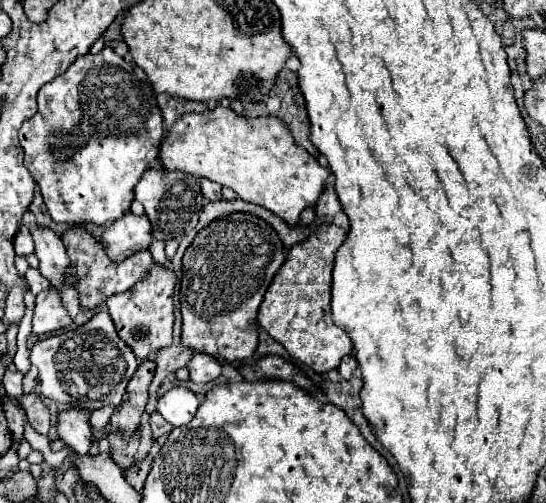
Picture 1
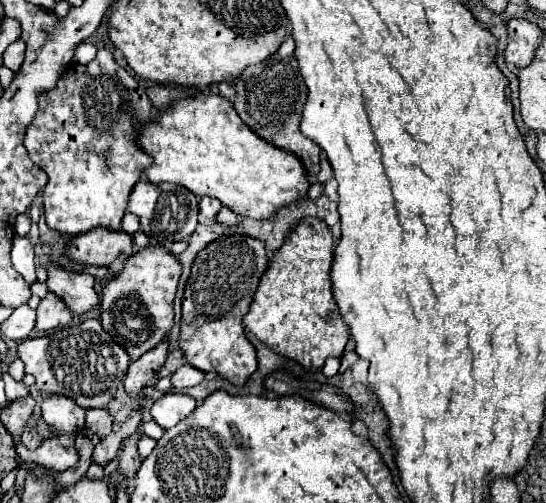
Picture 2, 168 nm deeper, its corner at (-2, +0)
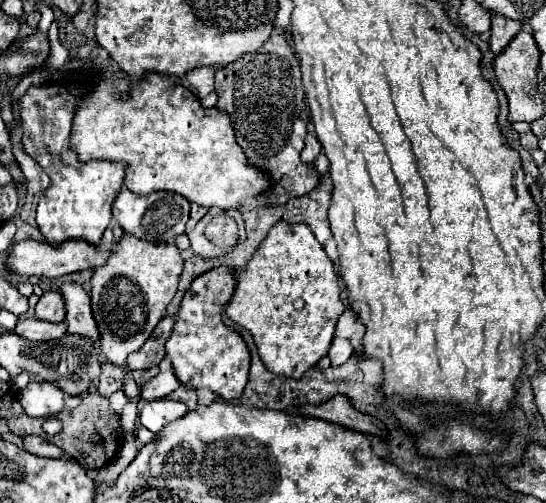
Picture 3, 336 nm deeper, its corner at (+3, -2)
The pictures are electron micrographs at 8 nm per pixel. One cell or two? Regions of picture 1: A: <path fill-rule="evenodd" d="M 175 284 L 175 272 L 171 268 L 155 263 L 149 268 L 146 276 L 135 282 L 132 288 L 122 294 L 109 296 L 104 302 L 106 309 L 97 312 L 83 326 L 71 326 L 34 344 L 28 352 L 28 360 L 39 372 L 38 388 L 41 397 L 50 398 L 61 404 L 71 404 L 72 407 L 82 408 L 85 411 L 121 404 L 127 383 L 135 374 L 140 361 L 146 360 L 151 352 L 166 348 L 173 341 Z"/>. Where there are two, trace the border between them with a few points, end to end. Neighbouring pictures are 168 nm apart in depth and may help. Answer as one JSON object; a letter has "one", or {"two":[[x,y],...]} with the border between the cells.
{"A":{"two":[[106,309],[118,337],[139,361]]}}

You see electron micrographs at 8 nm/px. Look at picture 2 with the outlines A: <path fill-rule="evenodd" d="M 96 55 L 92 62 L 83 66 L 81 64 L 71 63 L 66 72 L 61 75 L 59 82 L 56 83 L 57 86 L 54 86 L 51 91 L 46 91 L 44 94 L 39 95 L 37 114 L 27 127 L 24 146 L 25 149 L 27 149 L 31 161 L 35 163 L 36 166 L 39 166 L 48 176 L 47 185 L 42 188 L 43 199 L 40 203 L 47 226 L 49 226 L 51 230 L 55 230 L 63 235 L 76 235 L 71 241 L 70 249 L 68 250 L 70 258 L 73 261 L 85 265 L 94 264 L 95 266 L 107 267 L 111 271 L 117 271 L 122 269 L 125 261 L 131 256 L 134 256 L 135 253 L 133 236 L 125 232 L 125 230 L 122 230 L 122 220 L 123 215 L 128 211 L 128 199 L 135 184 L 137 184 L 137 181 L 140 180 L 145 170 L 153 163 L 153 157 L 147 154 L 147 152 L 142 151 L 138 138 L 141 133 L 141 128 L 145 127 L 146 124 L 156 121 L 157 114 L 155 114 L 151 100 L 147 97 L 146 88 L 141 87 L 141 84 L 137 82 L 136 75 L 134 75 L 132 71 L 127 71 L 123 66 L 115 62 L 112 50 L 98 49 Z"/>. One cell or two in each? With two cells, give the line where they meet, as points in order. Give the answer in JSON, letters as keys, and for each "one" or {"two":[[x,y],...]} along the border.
{"A":{"two":[[121,229],[109,229],[100,226],[76,235]]}}

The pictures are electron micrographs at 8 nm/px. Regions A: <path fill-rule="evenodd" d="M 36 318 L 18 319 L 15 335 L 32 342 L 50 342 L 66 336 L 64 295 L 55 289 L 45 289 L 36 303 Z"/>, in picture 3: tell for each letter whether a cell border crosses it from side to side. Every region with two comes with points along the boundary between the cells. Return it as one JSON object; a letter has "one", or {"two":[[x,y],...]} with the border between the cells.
{"A":{"two":[[36,318],[50,321],[64,323]]}}

